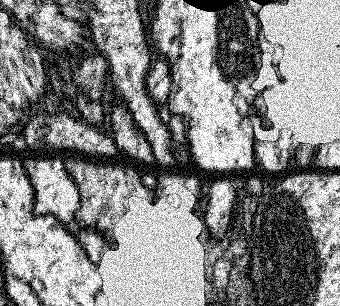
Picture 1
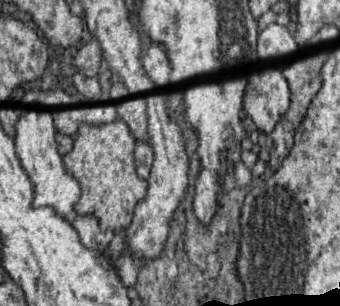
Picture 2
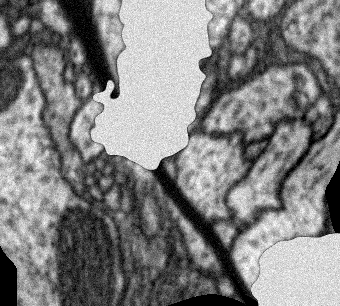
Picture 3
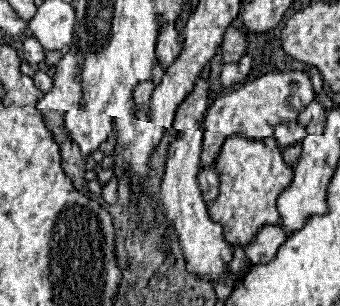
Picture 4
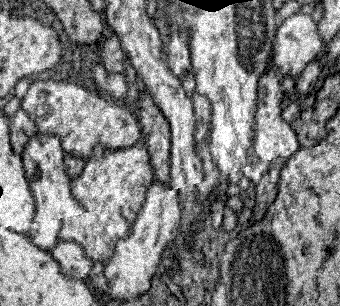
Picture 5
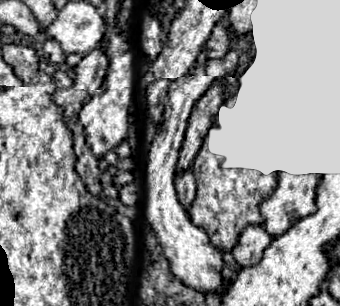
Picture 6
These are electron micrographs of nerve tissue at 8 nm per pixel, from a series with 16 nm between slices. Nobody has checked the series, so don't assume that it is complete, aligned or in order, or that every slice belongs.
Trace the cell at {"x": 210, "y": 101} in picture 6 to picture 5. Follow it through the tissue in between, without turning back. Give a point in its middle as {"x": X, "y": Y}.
{"x": 157, "y": 142}

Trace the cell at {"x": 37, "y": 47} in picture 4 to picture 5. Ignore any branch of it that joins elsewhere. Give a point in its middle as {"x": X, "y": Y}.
{"x": 306, "y": 82}

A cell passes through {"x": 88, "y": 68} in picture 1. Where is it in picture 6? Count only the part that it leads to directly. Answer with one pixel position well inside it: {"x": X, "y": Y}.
{"x": 218, "y": 47}

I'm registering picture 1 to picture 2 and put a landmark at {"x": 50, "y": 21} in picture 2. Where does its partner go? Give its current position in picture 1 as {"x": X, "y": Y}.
{"x": 34, "y": 20}

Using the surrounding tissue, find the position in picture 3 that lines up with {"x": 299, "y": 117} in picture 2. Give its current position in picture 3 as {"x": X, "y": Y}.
{"x": 57, "y": 147}

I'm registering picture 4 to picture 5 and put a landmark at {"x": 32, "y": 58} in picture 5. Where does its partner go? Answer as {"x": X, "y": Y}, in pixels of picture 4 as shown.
{"x": 310, "y": 47}

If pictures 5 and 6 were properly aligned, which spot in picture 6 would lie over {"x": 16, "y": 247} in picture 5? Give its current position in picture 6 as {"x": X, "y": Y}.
{"x": 305, "y": 231}

